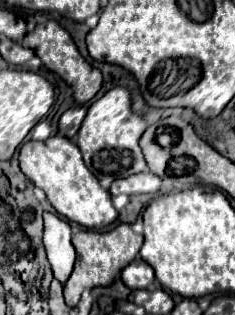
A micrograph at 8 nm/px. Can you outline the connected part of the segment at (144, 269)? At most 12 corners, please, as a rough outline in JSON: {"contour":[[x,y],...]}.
{"contour":[[137,258],[123,268],[127,288],[151,286],[155,274],[145,260]]}

